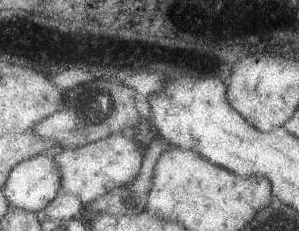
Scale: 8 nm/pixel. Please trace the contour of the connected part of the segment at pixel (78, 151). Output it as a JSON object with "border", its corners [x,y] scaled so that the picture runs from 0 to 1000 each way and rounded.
{"border":[[[411,576],[338,602],[258,641],[201,641],[174,662],[207,745],[207,835],[241,835],[268,853],[281,887],[314,879],[321,861],[455,784],[472,753],[485,662],[462,602],[435,602]]]}

